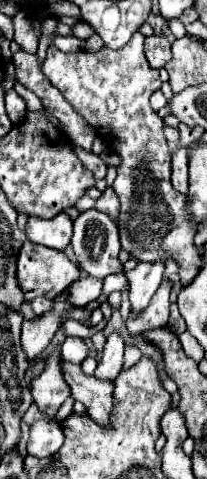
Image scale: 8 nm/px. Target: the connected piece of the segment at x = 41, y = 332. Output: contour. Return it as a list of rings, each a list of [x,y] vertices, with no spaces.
[[[62,293],[54,299],[54,309],[52,311],[48,311],[46,315],[42,315],[36,321],[24,321],[22,323],[20,341],[22,341],[22,349],[28,357],[28,361],[36,359],[38,355],[42,355],[46,351],[54,333],[60,327],[60,317],[68,311],[72,311],[72,307],[66,303],[66,293]]]

